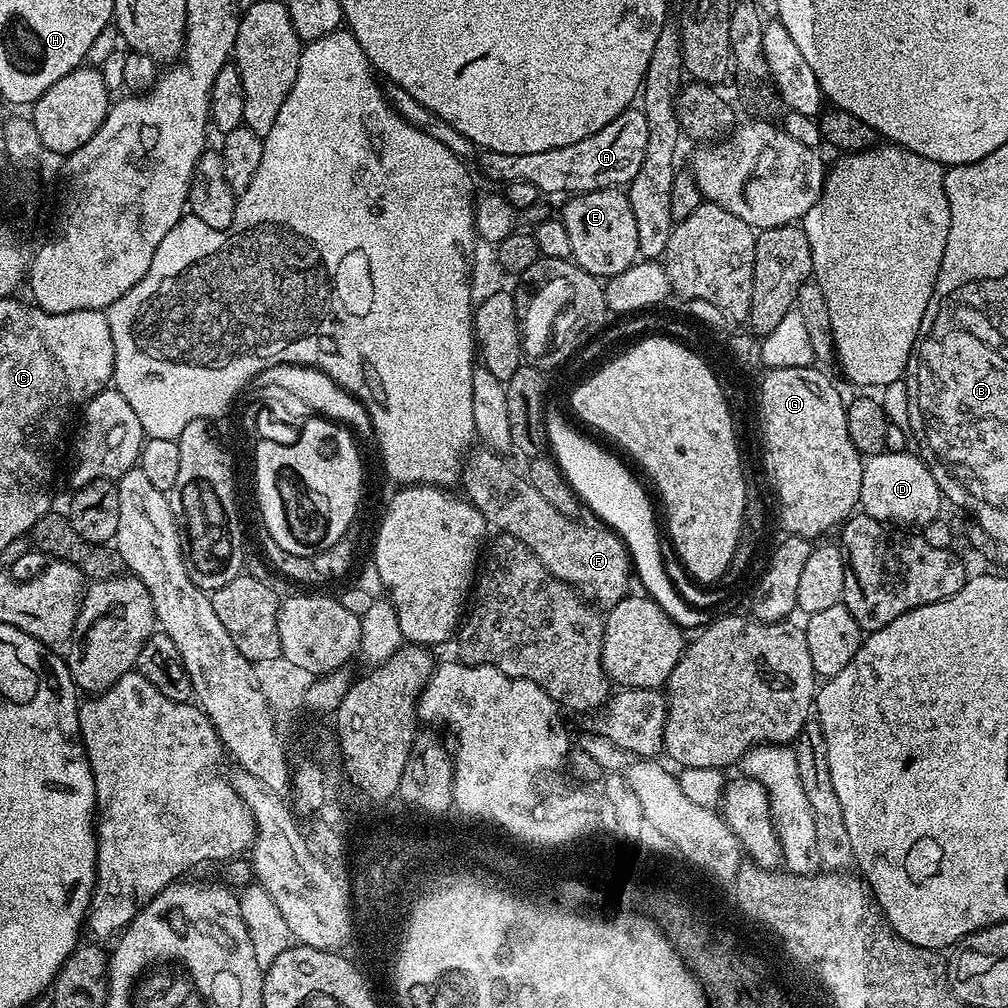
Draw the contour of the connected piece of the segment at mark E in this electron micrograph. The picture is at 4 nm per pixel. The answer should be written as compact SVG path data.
M619 187L595 189L593 192L577 192L569 195L558 219L566 226L570 237L571 259L591 276L607 278L622 274L640 256L638 226L634 222L634 210L630 210L627 191Z

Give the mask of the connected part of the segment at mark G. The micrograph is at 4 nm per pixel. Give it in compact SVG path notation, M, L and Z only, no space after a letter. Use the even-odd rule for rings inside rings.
M786 366L785 368L770 368L763 374L764 381L760 384L760 432L764 436L764 472L768 475L770 483L776 487L776 500L780 503L780 520L784 523L784 532L793 536L805 536L807 538L820 538L823 532L828 532L832 527L843 525L849 516L857 511L860 503L859 491L862 488L862 474L865 461L860 451L850 442L850 430L846 430L846 407L845 397L840 397L838 389L832 385L832 380L819 367L809 366Z

